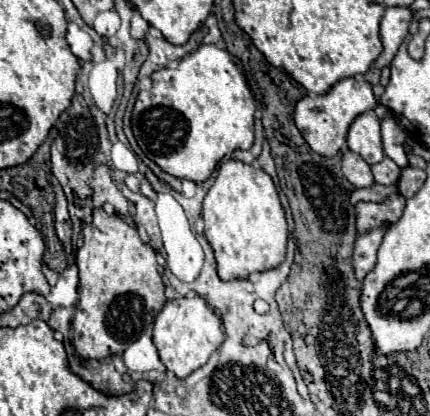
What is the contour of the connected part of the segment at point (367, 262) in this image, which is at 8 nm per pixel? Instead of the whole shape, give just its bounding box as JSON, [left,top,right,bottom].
[350,229,384,279]

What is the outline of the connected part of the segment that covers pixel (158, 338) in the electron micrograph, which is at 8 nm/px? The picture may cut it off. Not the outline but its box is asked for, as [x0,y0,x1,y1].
[152,297,224,379]

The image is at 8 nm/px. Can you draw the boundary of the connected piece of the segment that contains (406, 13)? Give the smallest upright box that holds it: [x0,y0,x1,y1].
[374,7,412,69]

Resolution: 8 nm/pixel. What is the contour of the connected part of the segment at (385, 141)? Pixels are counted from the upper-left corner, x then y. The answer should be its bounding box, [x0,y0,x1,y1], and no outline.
[381,117,408,169]

